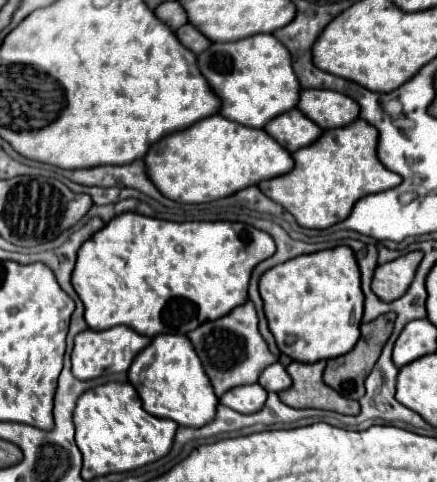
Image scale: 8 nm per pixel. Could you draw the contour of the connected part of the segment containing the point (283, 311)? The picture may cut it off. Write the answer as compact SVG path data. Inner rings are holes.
M337 246L331 250L303 254L279 266L273 266L259 278L259 294L263 300L269 330L275 336L279 350L297 362L301 360L311 364L317 360L341 356L349 352L359 338L359 322L363 316L363 292L359 280L359 266L349 246ZM287 336L295 336L297 340L293 344L287 344Z

